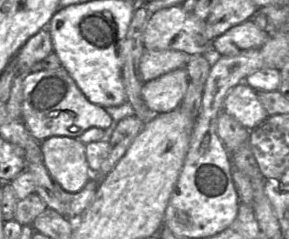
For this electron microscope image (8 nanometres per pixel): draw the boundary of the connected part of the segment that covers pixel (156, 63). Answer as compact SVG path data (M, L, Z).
M144 50L140 59L139 71L142 82L156 79L178 68L186 68L189 55L175 50Z

